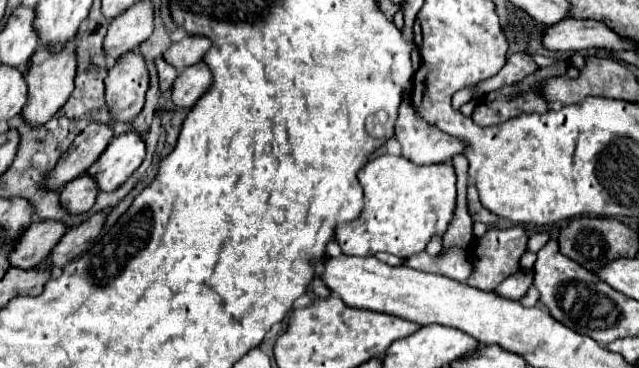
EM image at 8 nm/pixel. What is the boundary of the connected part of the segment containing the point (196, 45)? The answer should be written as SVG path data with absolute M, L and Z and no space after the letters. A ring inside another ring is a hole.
M186 36L180 42L172 44L168 52L164 54L166 62L176 66L178 70L184 70L186 66L192 66L194 62L202 60L202 54L210 50L210 40L202 36Z

